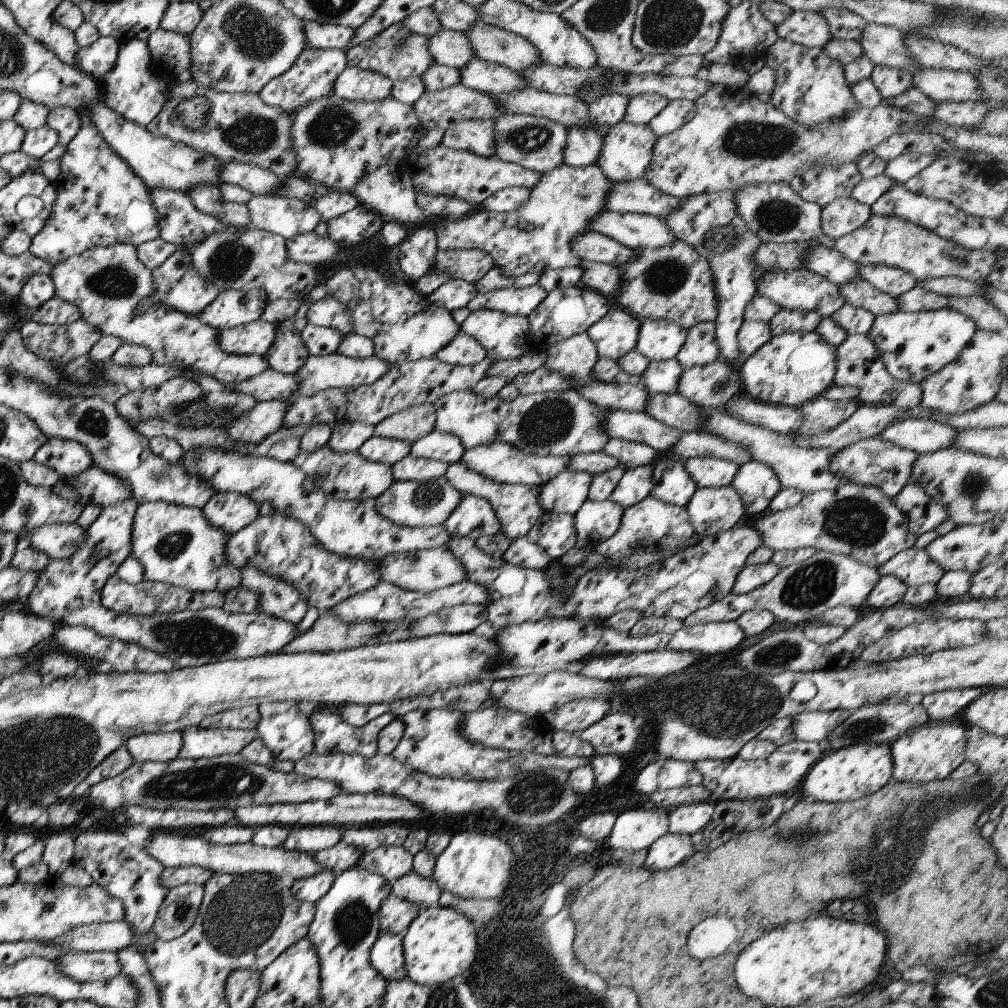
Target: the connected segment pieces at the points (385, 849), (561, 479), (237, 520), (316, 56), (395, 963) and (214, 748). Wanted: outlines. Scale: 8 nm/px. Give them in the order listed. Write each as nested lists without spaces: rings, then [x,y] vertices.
[[[380,846],[362,853],[357,866],[392,883],[411,871],[412,864],[411,854],[402,846]]]
[[[563,470],[539,486],[539,506],[543,512],[574,515],[586,499],[592,474]]]
[[[214,491],[201,512],[213,528],[231,536],[258,517],[259,504],[244,494]]]
[[[306,46],[297,56],[297,60],[283,74],[275,76],[261,88],[258,92],[259,98],[265,104],[281,108],[290,114],[307,102],[330,94],[333,81],[346,66],[344,50],[314,49]]]
[[[378,934],[375,944],[371,946],[371,966],[386,982],[407,978],[402,956],[401,938],[402,934]]]
[[[187,726],[181,733],[178,757],[186,759],[211,758],[226,754],[239,754],[251,740],[257,738],[255,730],[205,729]]]

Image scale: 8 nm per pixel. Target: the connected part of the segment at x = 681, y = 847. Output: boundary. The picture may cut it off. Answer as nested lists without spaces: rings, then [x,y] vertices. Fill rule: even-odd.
[[[668,832],[665,836],[657,838],[647,849],[647,854],[644,858],[645,864],[643,866],[649,868],[649,870],[673,868],[679,862],[683,862],[687,856],[693,854],[691,846],[690,836]]]

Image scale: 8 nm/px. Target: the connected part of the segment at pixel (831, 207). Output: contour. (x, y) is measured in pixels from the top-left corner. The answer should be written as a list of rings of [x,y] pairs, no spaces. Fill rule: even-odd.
[[[835,198],[821,209],[821,232],[835,240],[859,228],[870,216],[870,207],[847,198]]]

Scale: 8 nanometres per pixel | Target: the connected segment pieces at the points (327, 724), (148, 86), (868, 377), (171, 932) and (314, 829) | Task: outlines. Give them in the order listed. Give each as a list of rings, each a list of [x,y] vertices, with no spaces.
[[[316,705],[308,714],[308,719],[314,736],[313,752],[319,755],[324,753],[358,754],[363,758],[371,758],[377,750],[377,734],[379,734],[379,730],[389,724],[394,719],[394,716],[383,713],[373,720],[369,720],[367,724],[355,728],[341,720],[341,716],[339,716],[339,712],[335,710],[335,707]]]
[[[129,39],[119,45],[113,68],[101,78],[96,79],[97,102],[103,102],[109,110],[120,114],[125,120],[137,123],[142,127],[159,114],[159,110],[168,99],[169,84],[175,80],[157,80],[156,74],[150,71],[149,50],[145,41]]]
[[[846,335],[845,340],[835,349],[835,372],[833,384],[838,387],[857,388],[857,402],[863,405],[895,405],[910,409],[920,404],[921,387],[919,382],[901,382],[891,376],[867,335]]]
[[[185,883],[170,888],[159,906],[151,930],[159,940],[173,940],[181,936],[195,920],[203,894],[203,887]]]
[[[329,825],[321,826],[294,826],[288,828],[289,834],[283,841],[282,847],[288,851],[315,852],[339,845],[341,829]]]

